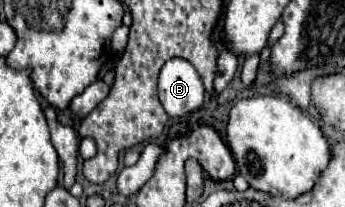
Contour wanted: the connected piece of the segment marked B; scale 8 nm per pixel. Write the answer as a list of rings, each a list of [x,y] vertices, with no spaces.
[[[169,59],[159,73],[159,101],[169,117],[183,117],[203,105],[205,89],[195,67],[185,59]]]

